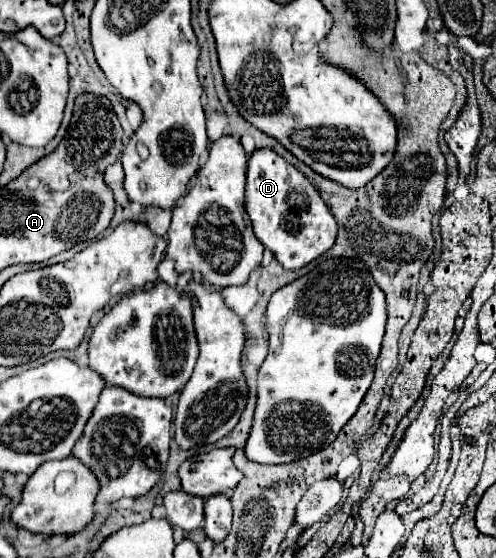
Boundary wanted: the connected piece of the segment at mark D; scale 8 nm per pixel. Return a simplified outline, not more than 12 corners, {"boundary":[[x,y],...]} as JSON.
{"boundary":[[274,149],[248,159],[246,211],[284,269],[334,245],[320,191]]}

